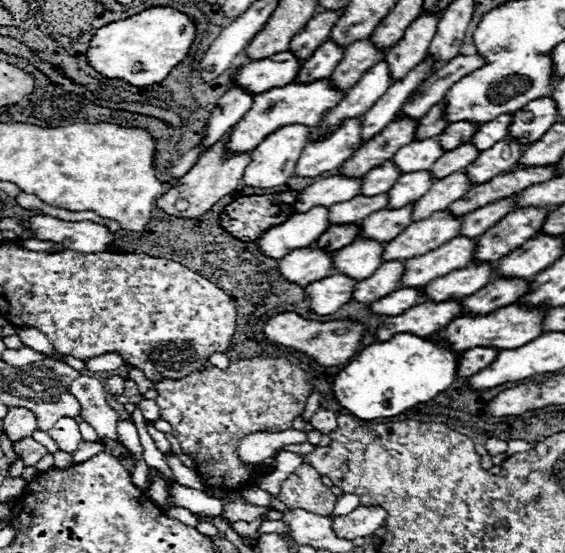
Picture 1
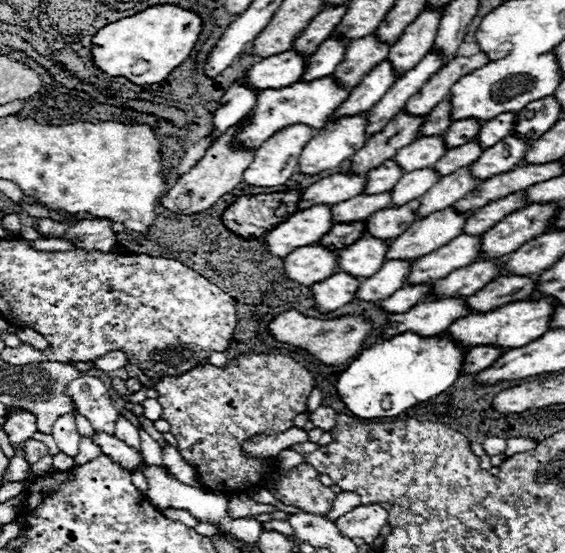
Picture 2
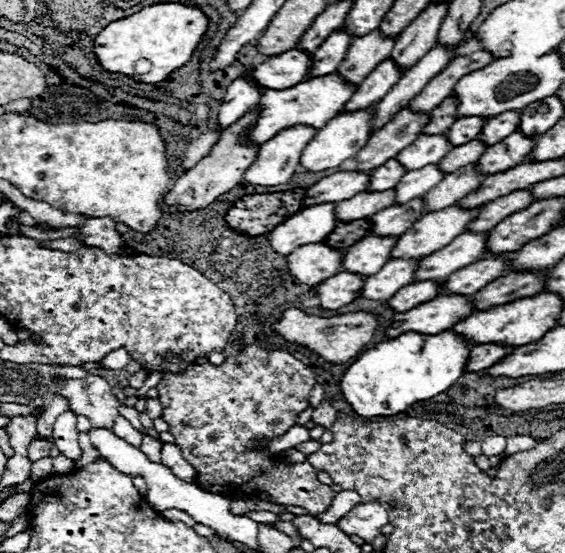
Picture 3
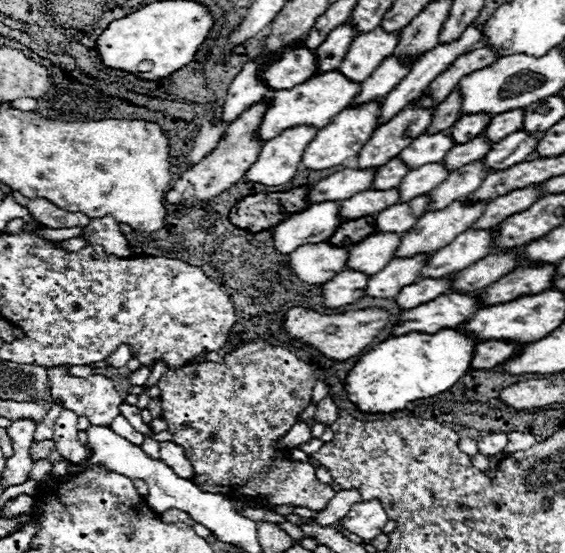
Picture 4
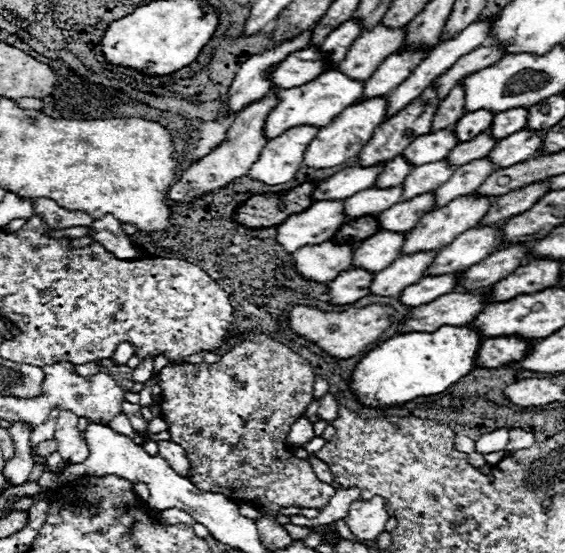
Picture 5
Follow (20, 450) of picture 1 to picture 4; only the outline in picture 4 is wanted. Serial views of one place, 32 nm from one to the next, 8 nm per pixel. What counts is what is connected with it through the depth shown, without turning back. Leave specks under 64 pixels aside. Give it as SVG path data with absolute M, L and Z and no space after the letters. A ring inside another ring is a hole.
M52 440L32 442L32 444L30 444L30 458L32 458L34 462L40 460L40 458L48 458L52 450L54 450L54 442L52 442Z

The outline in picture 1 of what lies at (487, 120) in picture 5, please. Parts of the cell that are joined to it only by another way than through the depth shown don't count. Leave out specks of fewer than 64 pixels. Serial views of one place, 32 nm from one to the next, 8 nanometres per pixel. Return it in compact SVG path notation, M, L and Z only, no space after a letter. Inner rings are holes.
M454 122L454 124L448 124L446 130L438 136L438 142L442 146L442 150L454 150L462 144L468 144L474 136L478 126L474 126L474 122Z

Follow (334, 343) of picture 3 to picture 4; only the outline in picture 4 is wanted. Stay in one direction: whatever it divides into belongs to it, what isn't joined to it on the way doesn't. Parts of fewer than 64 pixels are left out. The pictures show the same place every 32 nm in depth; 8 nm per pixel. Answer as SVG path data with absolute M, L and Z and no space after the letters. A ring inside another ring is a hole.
M290 308L280 328L288 338L310 344L312 348L316 348L320 354L324 354L330 360L344 362L352 356L360 356L362 348L366 348L386 324L388 324L388 312L378 308L350 310L346 314L330 314L330 316L308 312L306 308Z

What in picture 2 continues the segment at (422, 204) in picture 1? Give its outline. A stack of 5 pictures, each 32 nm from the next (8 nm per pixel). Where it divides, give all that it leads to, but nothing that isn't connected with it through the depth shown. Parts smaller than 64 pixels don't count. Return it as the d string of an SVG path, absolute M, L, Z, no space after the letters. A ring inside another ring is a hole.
M462 168L452 172L450 176L444 176L438 180L438 184L434 184L430 188L430 194L424 194L420 198L420 206L416 210L416 218L426 218L432 212L444 210L448 206L452 206L454 202L458 202L460 198L464 198L470 190L476 188L478 182L474 182L474 178L470 178L470 170Z

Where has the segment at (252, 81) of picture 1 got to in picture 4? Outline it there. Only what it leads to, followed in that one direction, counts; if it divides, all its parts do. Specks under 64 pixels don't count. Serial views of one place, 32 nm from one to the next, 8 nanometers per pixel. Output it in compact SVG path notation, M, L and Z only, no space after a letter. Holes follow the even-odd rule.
M290 50L282 58L268 62L260 70L260 78L274 90L298 86L314 76L316 56L312 50Z

